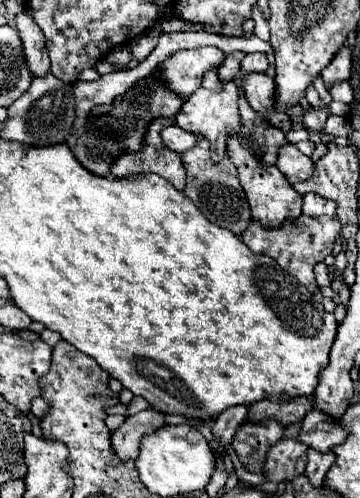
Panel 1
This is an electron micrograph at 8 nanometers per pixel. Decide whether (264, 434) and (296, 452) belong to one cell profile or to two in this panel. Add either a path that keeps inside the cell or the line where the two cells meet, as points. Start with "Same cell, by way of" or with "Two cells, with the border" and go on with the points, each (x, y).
Two cells, with the border (261, 473), (270, 447), (283, 438)

